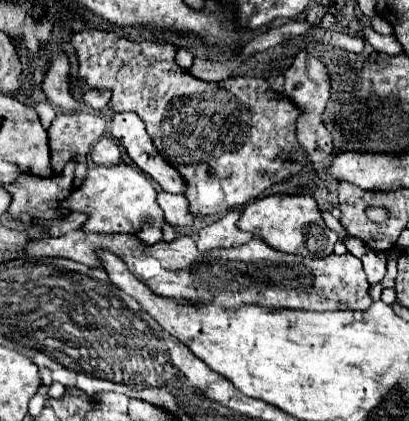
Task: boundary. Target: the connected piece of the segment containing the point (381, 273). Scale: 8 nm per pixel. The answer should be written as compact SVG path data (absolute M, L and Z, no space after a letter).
M369 251L361 257L363 261L363 267L365 267L365 273L367 273L367 279L369 283L379 283L383 277L385 277L385 271L387 271L387 259L385 259L385 253L377 253L377 251Z

